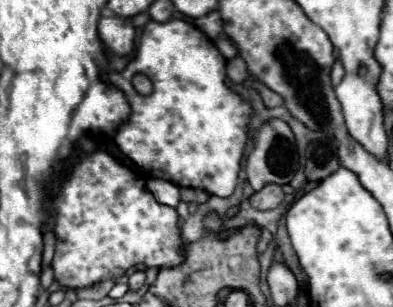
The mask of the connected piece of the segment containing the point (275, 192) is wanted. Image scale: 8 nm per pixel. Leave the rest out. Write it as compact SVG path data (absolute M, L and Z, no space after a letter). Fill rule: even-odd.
M266 185L264 191L252 195L252 205L256 205L256 209L274 209L282 203L282 199L284 191L280 185Z

